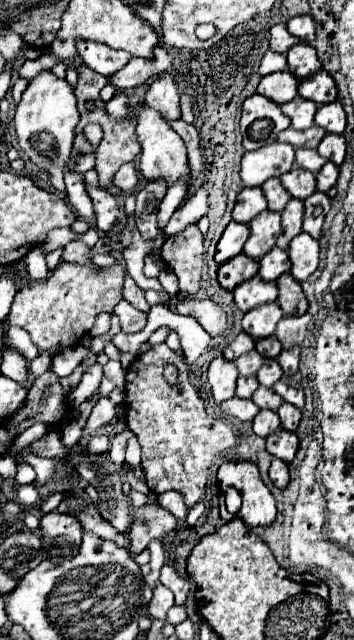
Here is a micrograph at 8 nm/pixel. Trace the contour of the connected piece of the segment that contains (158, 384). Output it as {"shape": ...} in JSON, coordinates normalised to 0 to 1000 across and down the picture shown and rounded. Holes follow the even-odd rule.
{"shape":[[[469,538],[435,541],[418,550],[384,556],[356,584],[350,641],[356,663],[390,681],[401,697],[401,731],[418,763],[441,772],[503,766],[520,775],[531,794],[559,788],[576,775],[582,741],[599,719],[616,709],[667,700],[672,684],[633,656],[610,656],[582,647],[576,628],[537,600],[520,556],[497,553]],[[469,566],[486,566],[508,581],[497,606],[480,606],[458,591],[458,572]]]}

